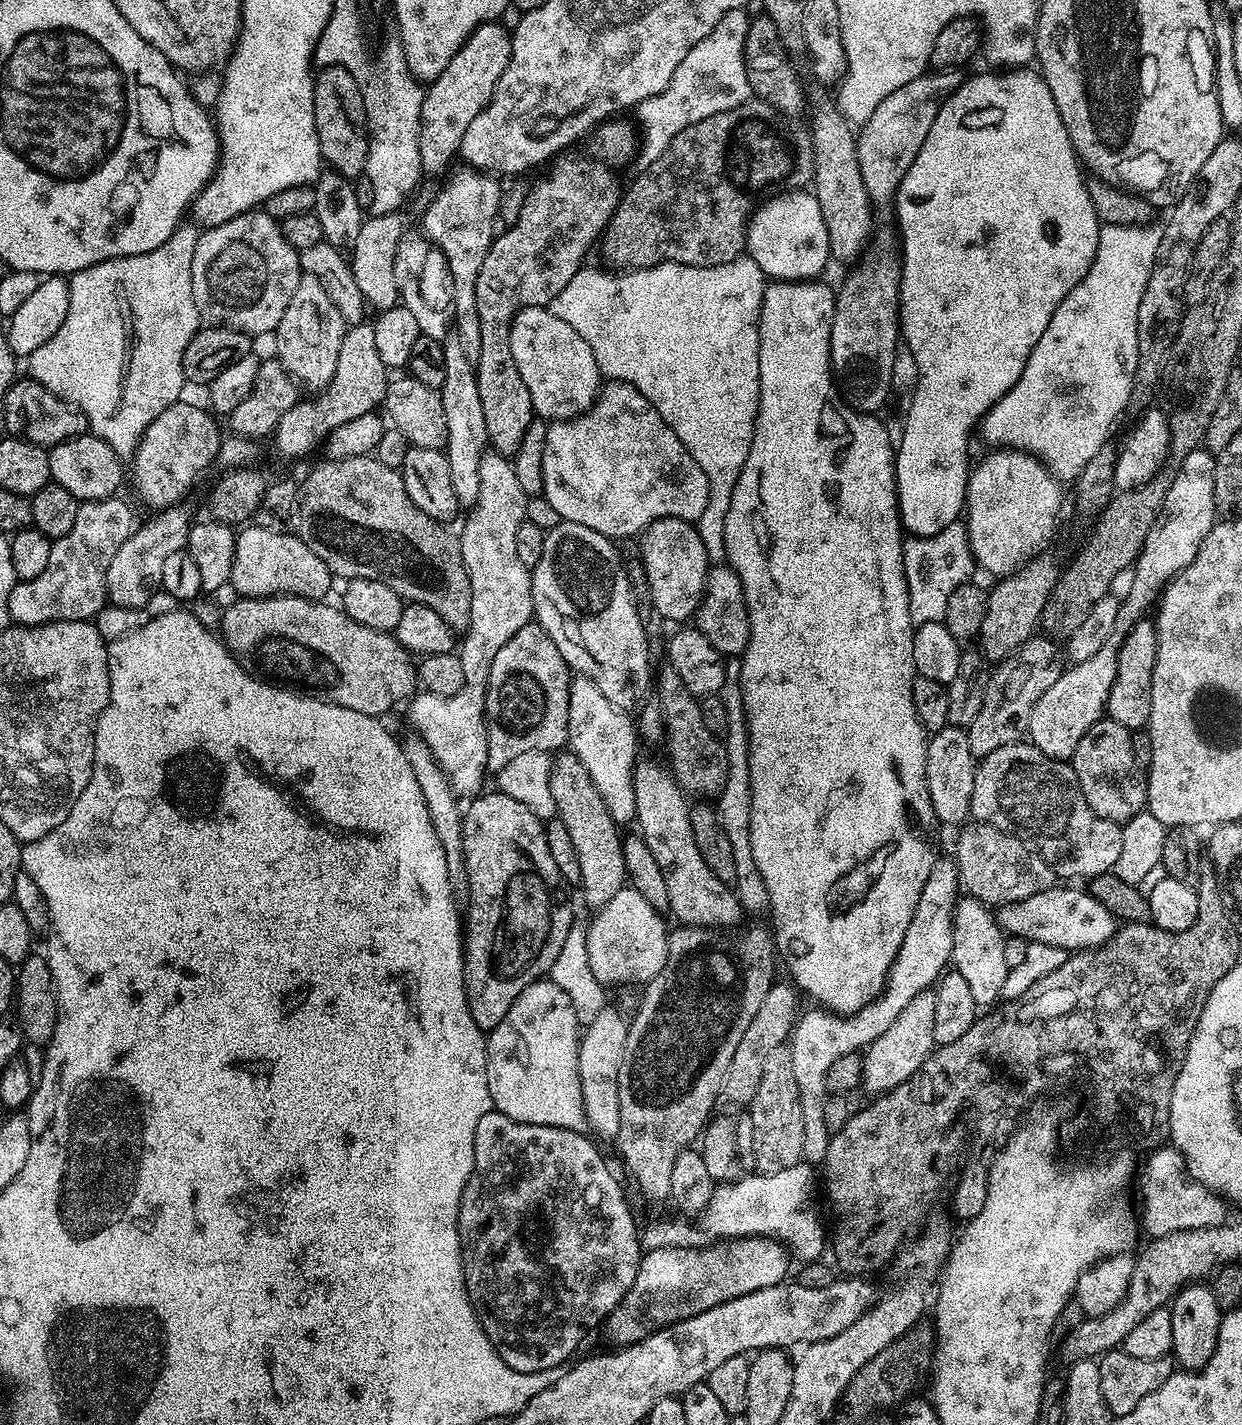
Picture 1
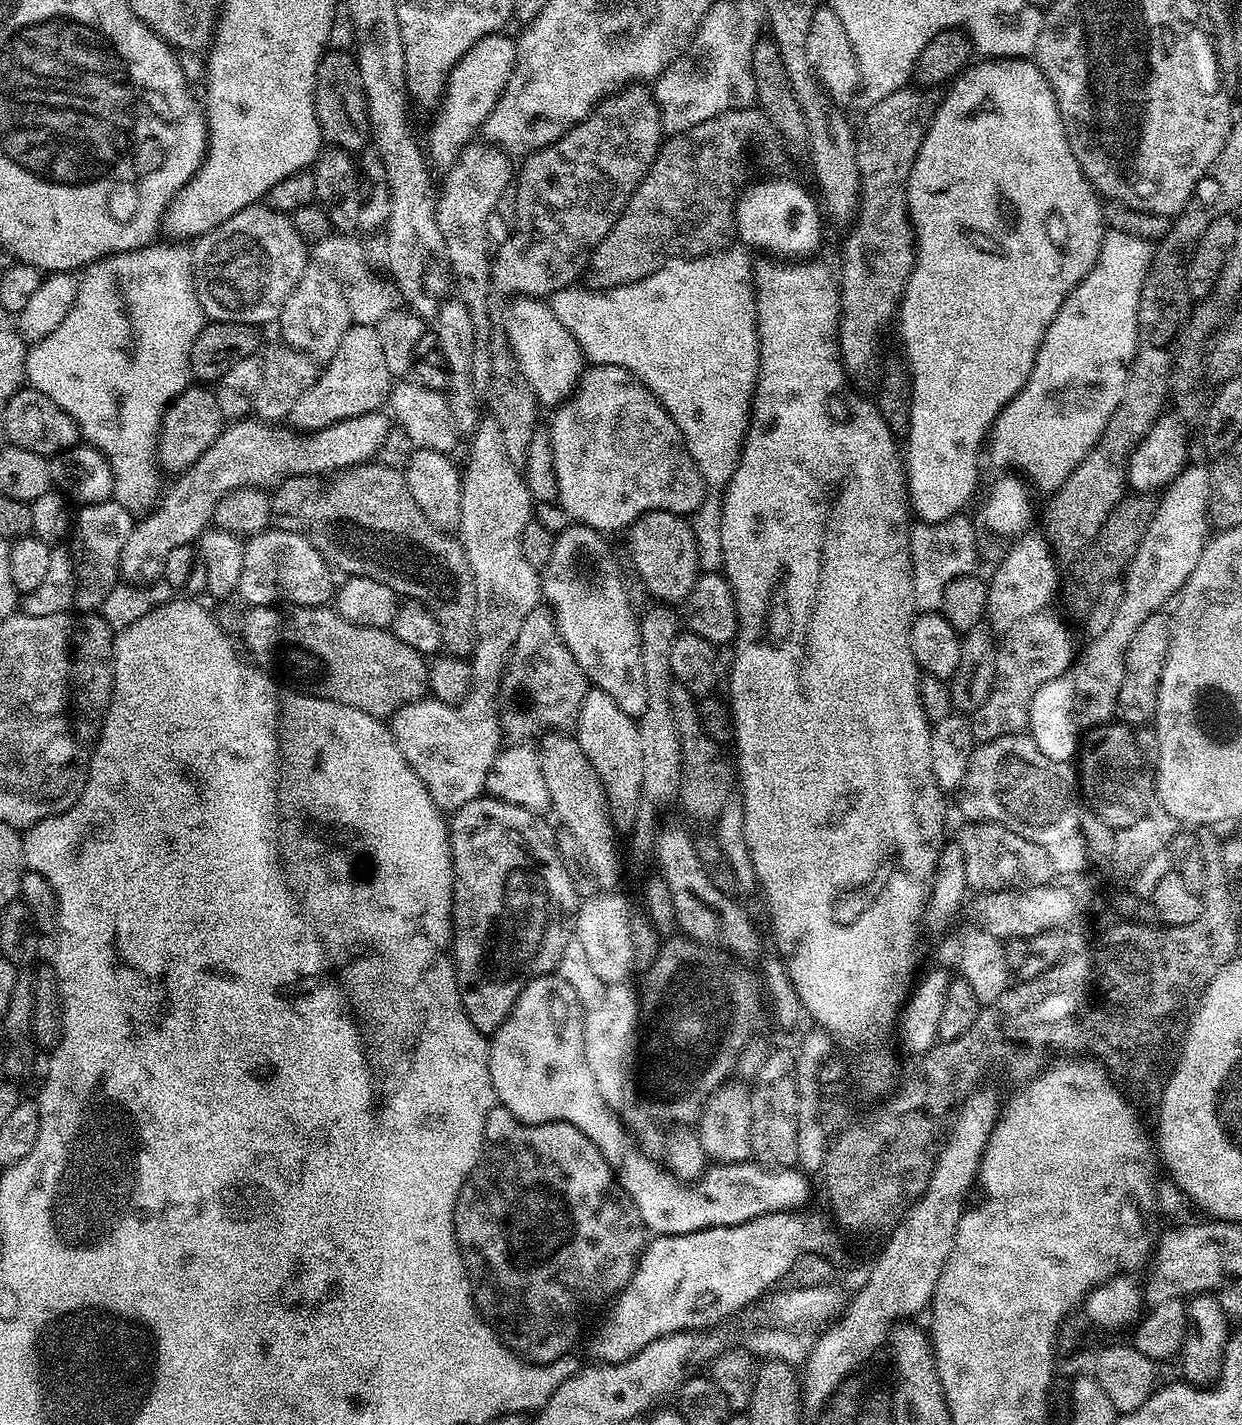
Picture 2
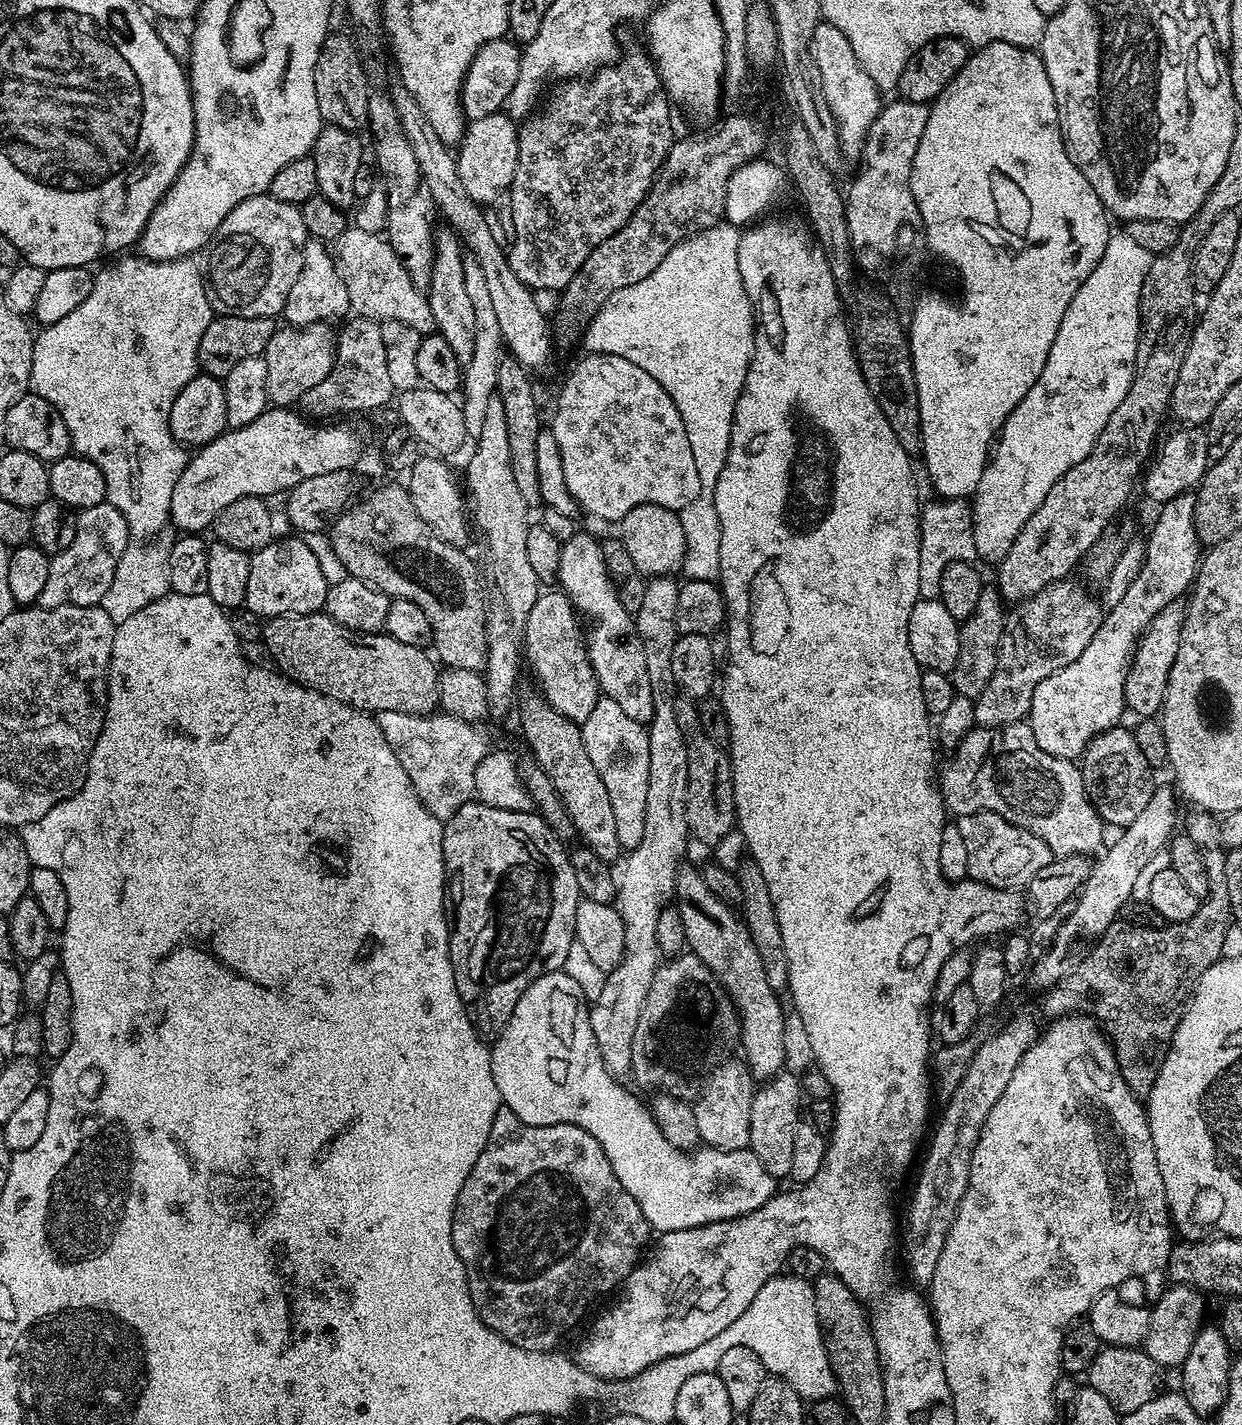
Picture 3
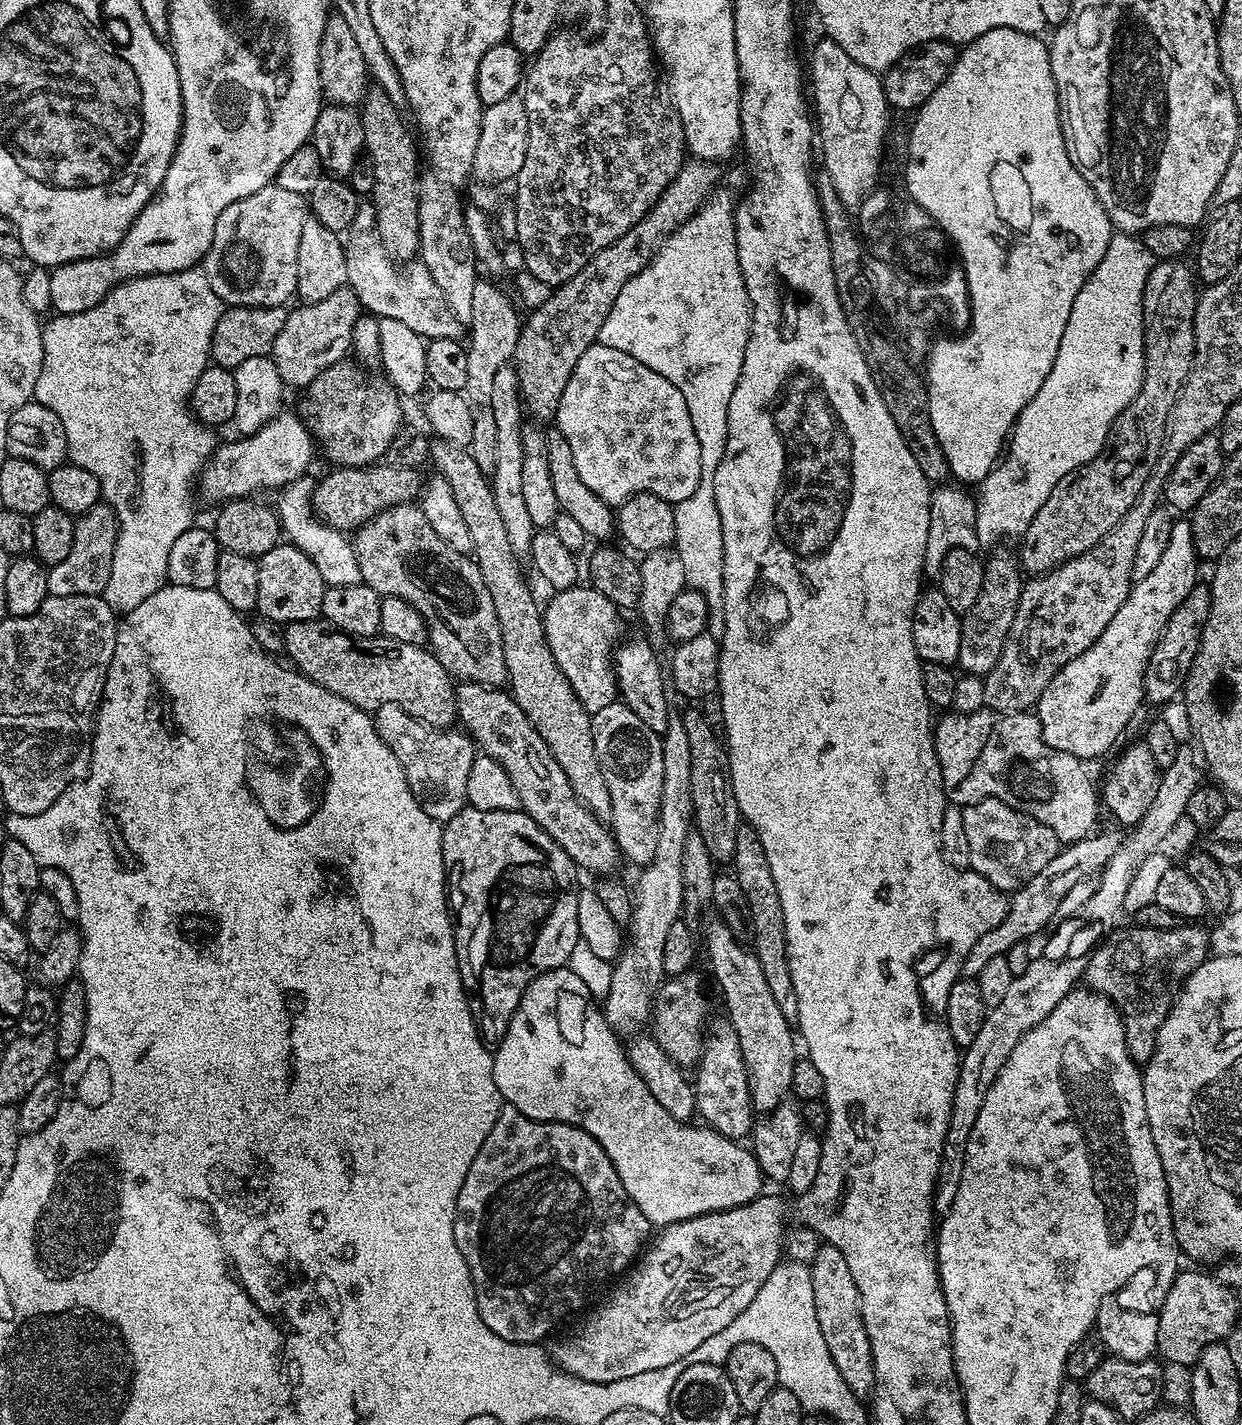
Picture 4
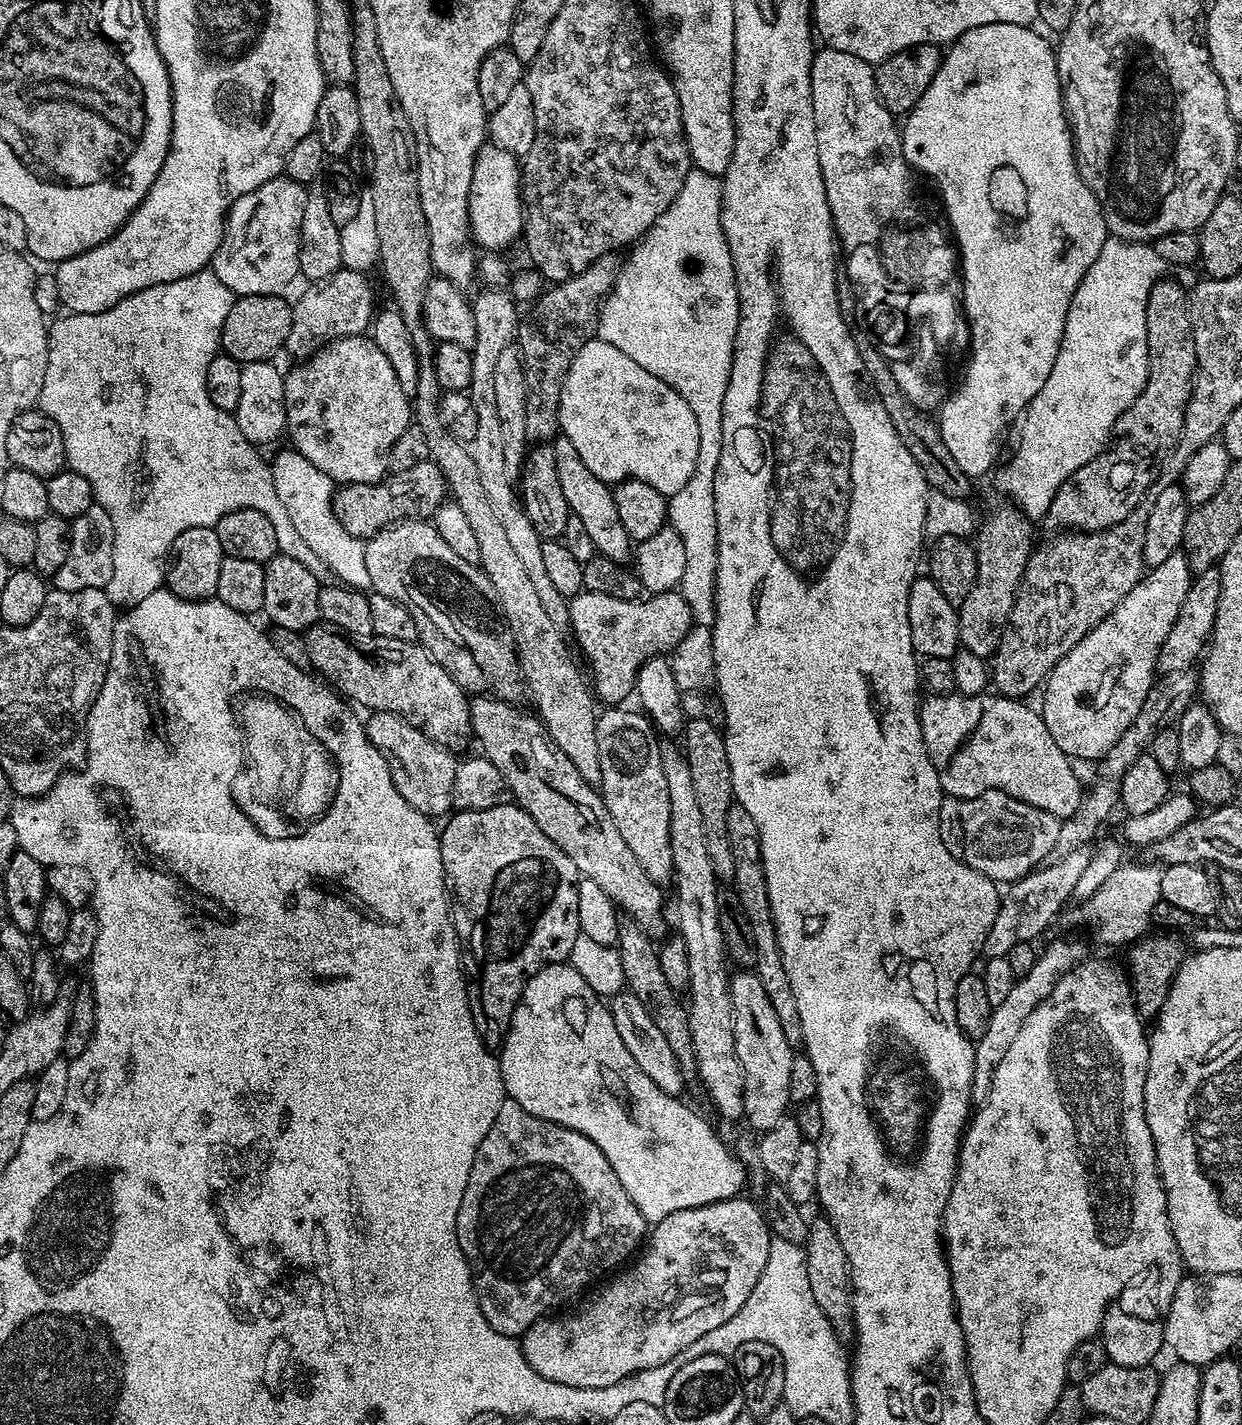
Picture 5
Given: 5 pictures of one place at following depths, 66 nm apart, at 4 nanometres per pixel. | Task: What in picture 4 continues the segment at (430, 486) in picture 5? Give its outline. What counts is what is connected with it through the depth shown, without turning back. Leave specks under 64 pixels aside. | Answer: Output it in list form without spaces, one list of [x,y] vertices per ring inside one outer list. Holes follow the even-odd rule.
[[[336,466],[331,470],[333,472],[329,476],[315,481],[312,489],[312,511],[329,529],[345,534],[355,533],[356,529],[370,522],[382,510],[393,508],[395,504],[415,501],[422,491],[422,476],[419,476],[421,473],[414,468]]]

